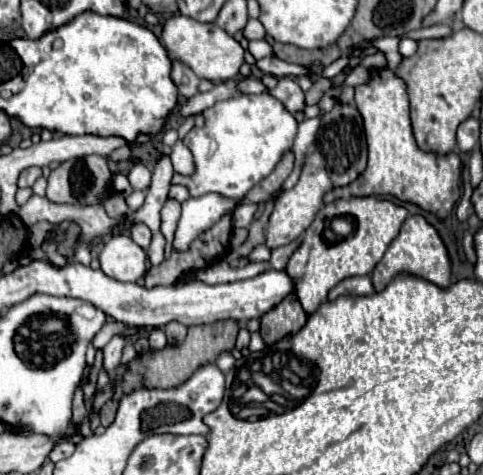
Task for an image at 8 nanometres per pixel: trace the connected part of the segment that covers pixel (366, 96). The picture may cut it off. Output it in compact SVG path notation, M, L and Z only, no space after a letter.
M390 68L372 70L370 80L366 84L356 86L354 102L364 120L364 132L368 142L368 166L362 172L362 176L354 180L354 184L348 184L346 188L332 188L330 192L326 192L324 202L330 204L338 198L392 194L400 200L418 204L422 210L436 212L440 218L446 218L460 198L458 182L462 162L456 152L432 154L418 148L408 116L406 82L398 78L396 72Z

